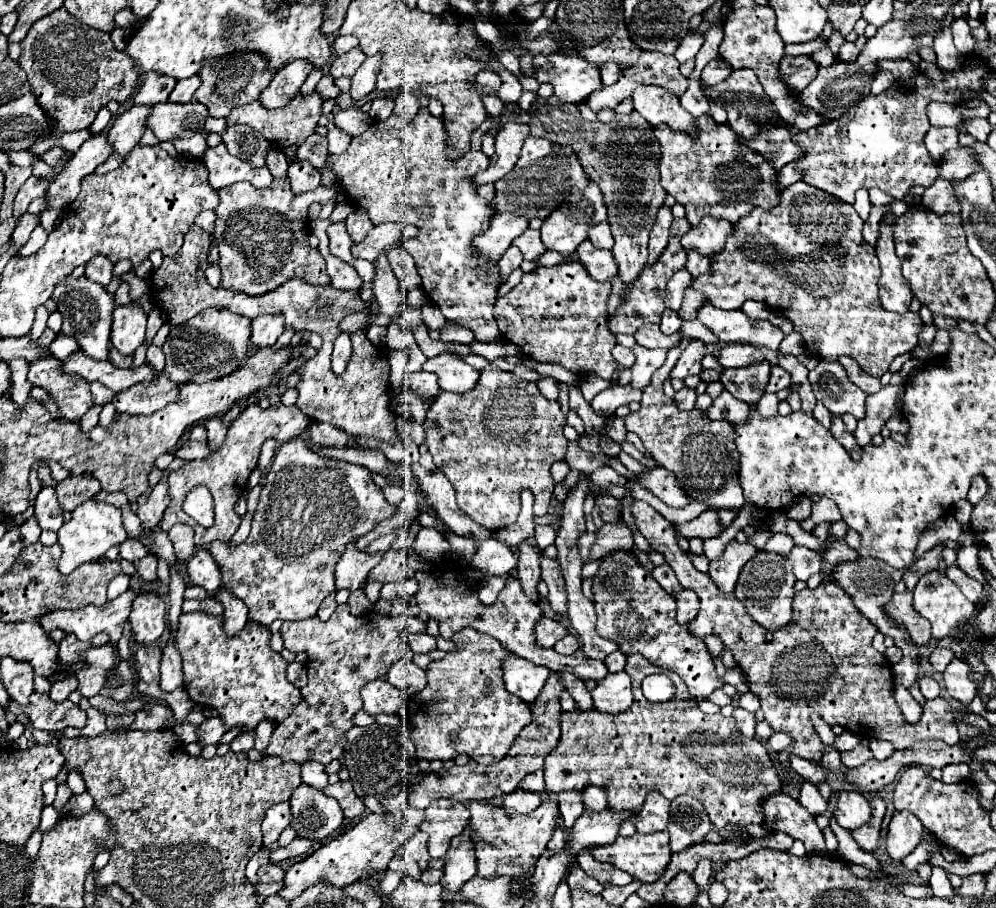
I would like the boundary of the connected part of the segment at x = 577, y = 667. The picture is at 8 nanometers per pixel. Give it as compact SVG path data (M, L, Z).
M438 566L432 572L426 570L416 570L414 578L418 580L418 592L416 592L416 606L430 618L438 620L440 624L440 636L450 640L450 636L462 628L474 628L478 632L490 634L494 636L502 646L510 648L510 652L514 652L520 658L526 658L534 664L546 666L550 670L558 668L562 672L570 672L574 676L578 676L580 680L594 680L600 682L606 678L608 668L602 664L602 660L592 660L586 656L562 656L558 654L554 648L544 650L538 648L538 644L534 644L534 624L538 622L538 616L542 616L542 610L538 608L536 602L532 602L520 582L512 576L506 578L506 586L502 588L502 592L498 594L496 602L486 606L480 602L478 598L478 582L472 580L468 576L466 568L442 568Z

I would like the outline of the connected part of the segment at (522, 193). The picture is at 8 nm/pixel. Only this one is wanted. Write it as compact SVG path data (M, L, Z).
M528 136L524 140L522 154L516 166L504 178L494 182L496 196L492 206L496 212L518 212L526 220L532 220L532 218L546 220L550 212L562 206L562 202L566 200L566 196L570 196L574 188L584 190L588 182L590 180L586 178L578 156L570 148L562 144L554 144L546 138Z

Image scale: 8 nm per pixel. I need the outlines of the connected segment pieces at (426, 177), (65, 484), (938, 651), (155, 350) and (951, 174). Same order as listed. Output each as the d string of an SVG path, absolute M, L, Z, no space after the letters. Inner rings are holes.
M396 114L370 124L366 132L352 138L344 154L328 154L326 168L338 176L348 198L364 208L374 224L380 220L416 224L420 234L402 241L402 246L416 262L424 292L446 318L472 330L476 340L498 340L500 332L492 316L496 290L500 286L498 266L482 264L482 260L470 252L470 240L478 236L478 232L484 232L490 216L494 216L492 206L482 200L470 184L470 178L486 168L488 156L482 150L468 150L460 160L450 160L446 156L446 128L440 116L436 116L436 126L420 126L420 140L400 140L398 130L402 128L404 120Z
M70 476L66 480L60 480L54 488L58 504L66 512L72 512L78 504L90 500L94 494L100 492L98 480L94 480L92 476Z
M934 648L928 660L930 660L930 664L934 666L936 672L944 672L952 658L954 658L954 652L952 650L948 650L948 648Z
M150 344L148 346L148 350L146 350L146 362L148 364L152 364L158 372L164 368L164 356L162 356L162 348L158 348L158 346L154 346L154 344Z
M964 148L950 150L942 156L938 162L938 178L952 180L952 178L966 178L970 172L980 170L978 164L974 164L974 156L970 156Z

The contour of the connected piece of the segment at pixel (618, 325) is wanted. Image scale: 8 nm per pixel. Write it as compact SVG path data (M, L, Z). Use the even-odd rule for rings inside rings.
M678 218L672 228L670 228L670 242L666 246L666 250L660 254L660 258L654 264L646 264L640 274L636 276L636 280L624 288L620 292L620 304L616 308L614 314L608 316L608 330L612 334L624 332L624 334L636 334L636 330L644 324L658 324L662 312L664 312L664 290L666 290L666 280L670 280L670 276L674 272L678 272L684 264L686 264L686 250L680 244L680 238L684 236L684 232L690 228L690 222L686 218Z

